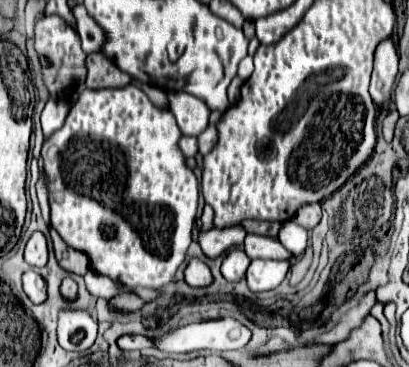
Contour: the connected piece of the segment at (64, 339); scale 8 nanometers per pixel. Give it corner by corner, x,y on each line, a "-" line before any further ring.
64,309
58,319
58,341
66,351
86,351
94,345
98,333
96,321
88,311

